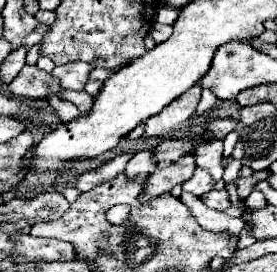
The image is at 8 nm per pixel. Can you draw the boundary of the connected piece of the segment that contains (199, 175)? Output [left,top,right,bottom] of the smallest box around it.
[181,167,215,197]

